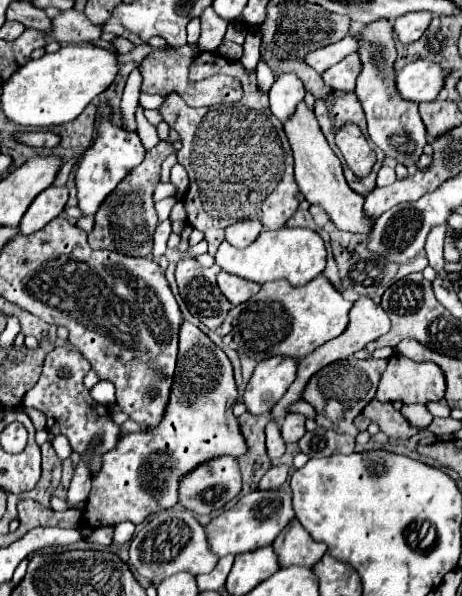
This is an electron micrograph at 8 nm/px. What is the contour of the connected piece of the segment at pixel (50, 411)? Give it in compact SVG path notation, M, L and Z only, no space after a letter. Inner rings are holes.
M56 346L44 360L44 370L40 380L36 382L36 386L26 392L24 396L24 406L32 406L36 410L42 410L46 414L46 430L50 436L66 436L72 450L78 452L80 456L88 452L88 448L94 446L94 440L98 438L100 444L94 446L94 454L88 462L90 468L90 476L96 476L100 470L100 462L102 462L102 454L112 450L118 440L120 440L120 426L114 424L112 416L110 416L110 408L104 404L98 404L92 396L90 390L84 388L82 380L90 370L90 362L82 358L82 354L78 350L72 350L68 346ZM60 368L68 368L72 372L70 378L60 378Z

